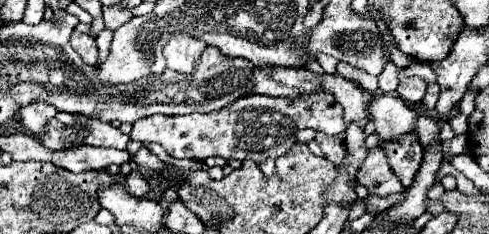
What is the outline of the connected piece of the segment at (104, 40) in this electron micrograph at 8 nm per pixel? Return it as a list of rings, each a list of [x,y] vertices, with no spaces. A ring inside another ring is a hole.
[[[104,29],[98,37],[96,37],[96,43],[98,43],[98,57],[100,57],[100,61],[104,61],[106,57],[108,57],[108,53],[110,53],[110,45],[112,45],[112,31],[108,31],[108,29]]]

